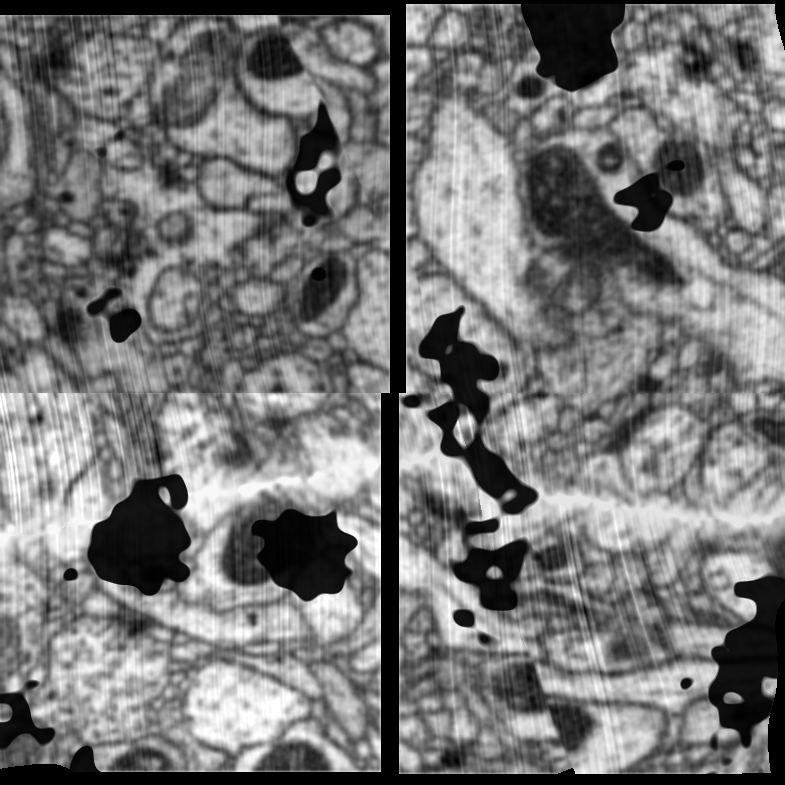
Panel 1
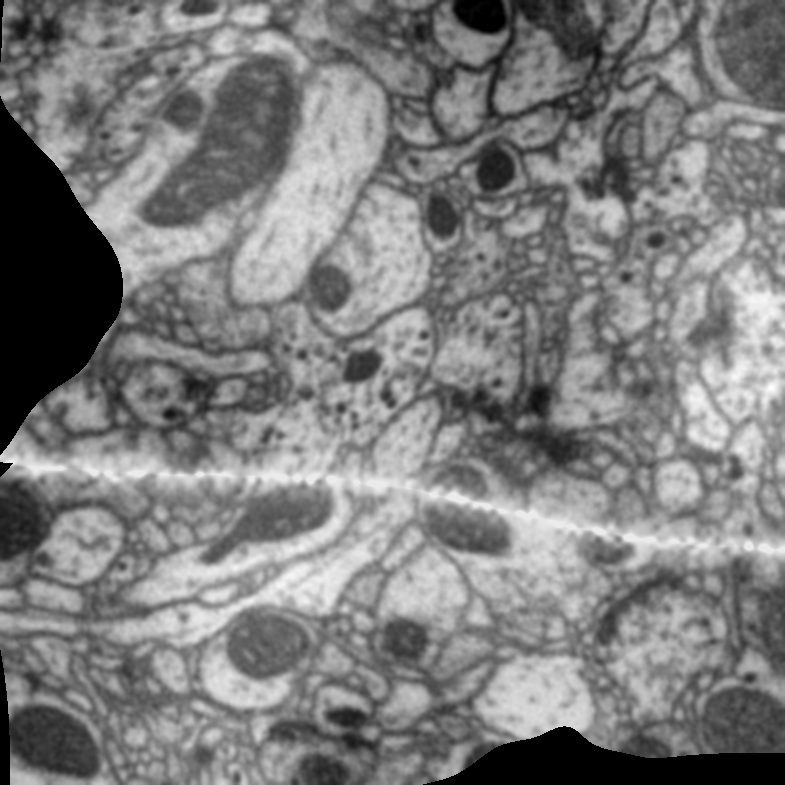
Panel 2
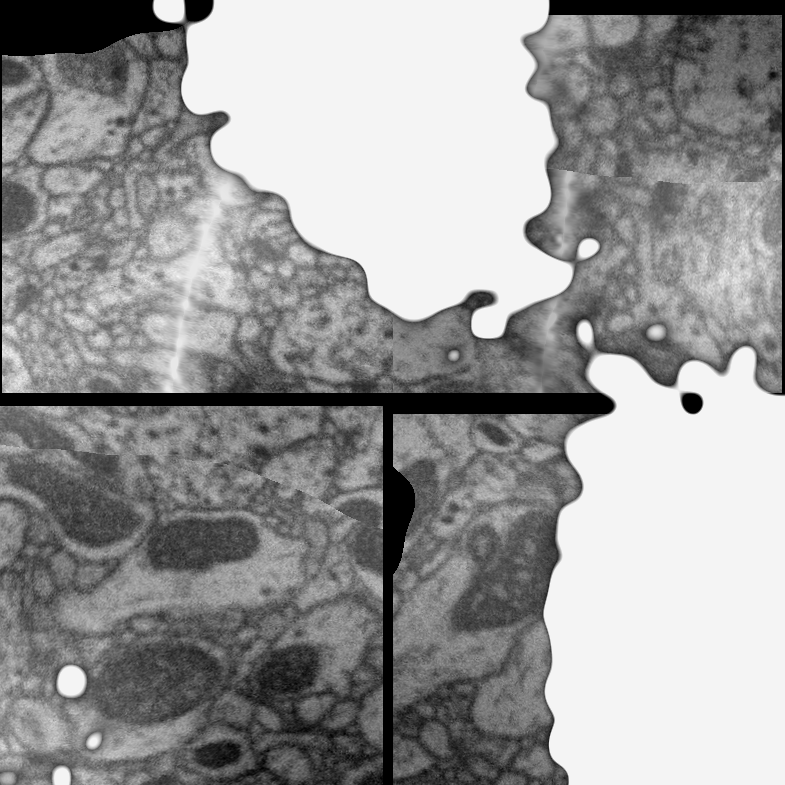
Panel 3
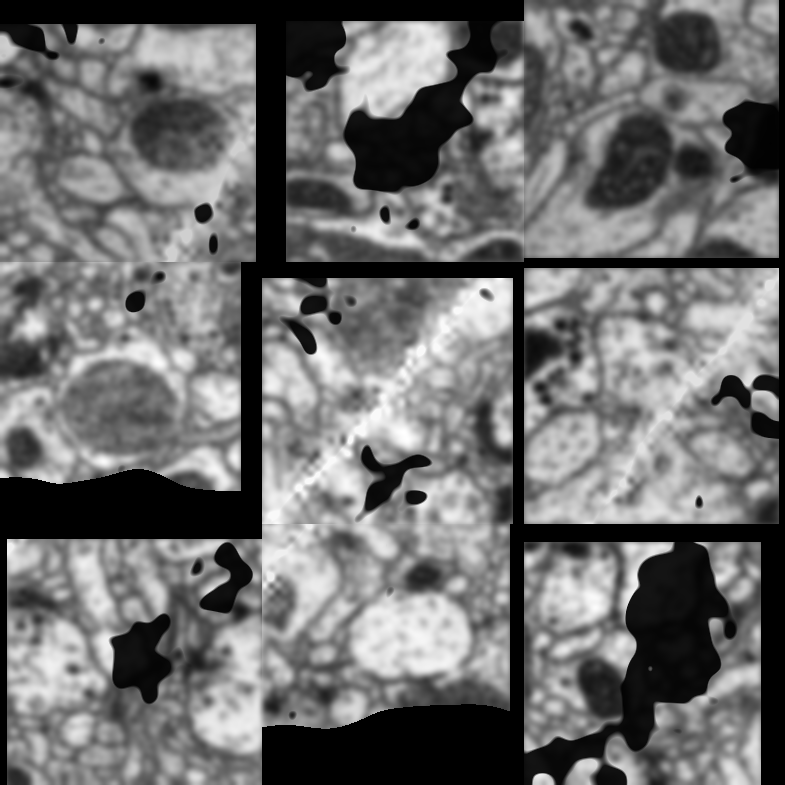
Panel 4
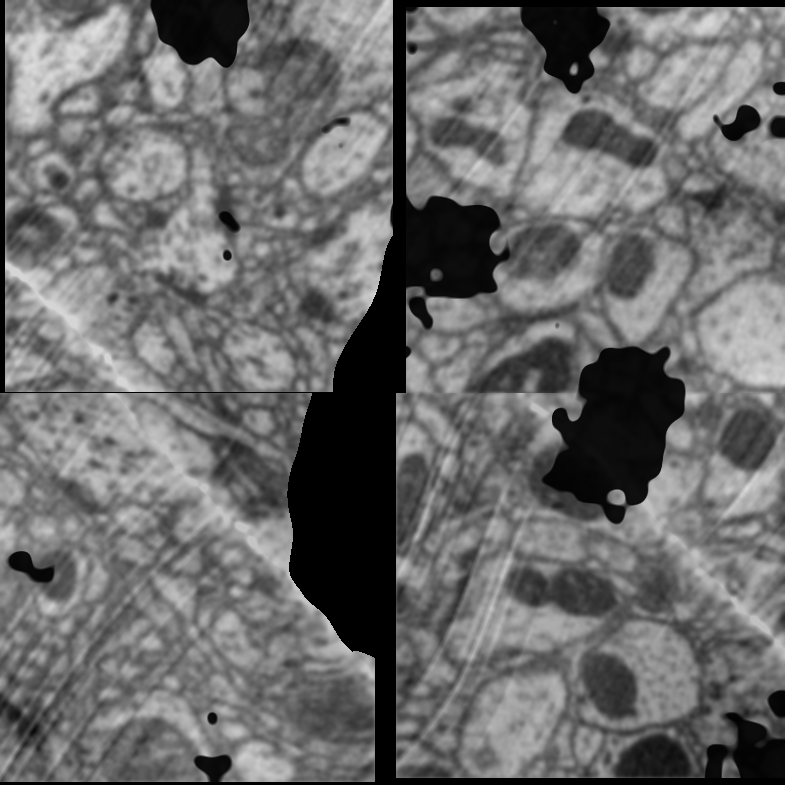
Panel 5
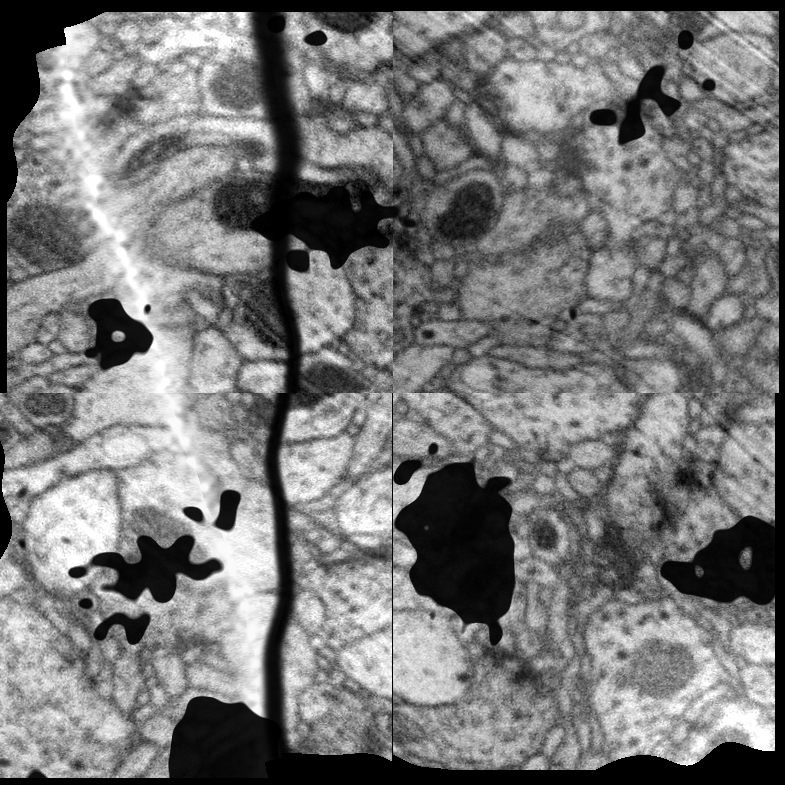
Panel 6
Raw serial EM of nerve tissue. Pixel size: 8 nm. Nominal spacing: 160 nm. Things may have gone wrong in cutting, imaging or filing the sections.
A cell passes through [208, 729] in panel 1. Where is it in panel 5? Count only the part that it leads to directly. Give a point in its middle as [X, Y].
[764, 331]

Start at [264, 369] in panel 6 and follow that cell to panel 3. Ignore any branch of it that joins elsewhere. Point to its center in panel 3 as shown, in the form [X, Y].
[540, 761]

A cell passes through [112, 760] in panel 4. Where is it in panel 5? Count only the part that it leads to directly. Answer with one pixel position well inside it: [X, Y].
[133, 550]

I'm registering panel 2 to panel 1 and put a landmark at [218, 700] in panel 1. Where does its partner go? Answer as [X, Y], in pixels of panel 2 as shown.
[563, 695]

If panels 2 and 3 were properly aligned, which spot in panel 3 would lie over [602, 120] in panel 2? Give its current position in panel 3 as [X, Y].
[128, 184]

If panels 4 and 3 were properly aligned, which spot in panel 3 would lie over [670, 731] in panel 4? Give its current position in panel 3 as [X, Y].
[63, 248]

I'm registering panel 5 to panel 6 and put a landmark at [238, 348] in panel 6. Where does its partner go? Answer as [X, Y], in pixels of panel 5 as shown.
[584, 711]

